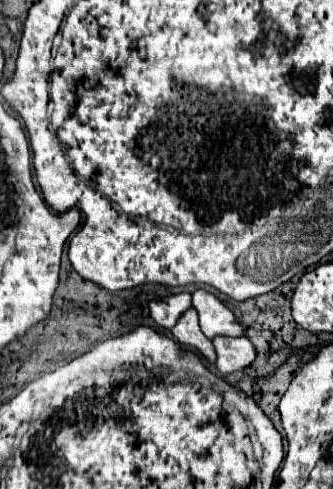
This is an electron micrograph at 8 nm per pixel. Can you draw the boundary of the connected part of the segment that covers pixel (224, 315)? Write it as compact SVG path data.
M196 289L192 293L192 305L200 315L200 327L202 333L212 339L216 335L228 335L228 337L240 337L244 335L242 327L234 319L234 313L210 291Z

